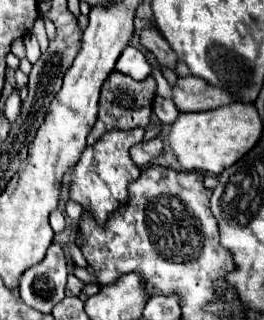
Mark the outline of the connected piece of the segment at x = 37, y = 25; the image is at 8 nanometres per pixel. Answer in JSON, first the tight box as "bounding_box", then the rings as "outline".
{"bounding_box":[32,17,49,53],"outline":[[[38,17],[35,21],[32,31],[39,42],[41,52],[45,53],[49,46],[49,40],[46,34],[44,20],[41,17]]]}

